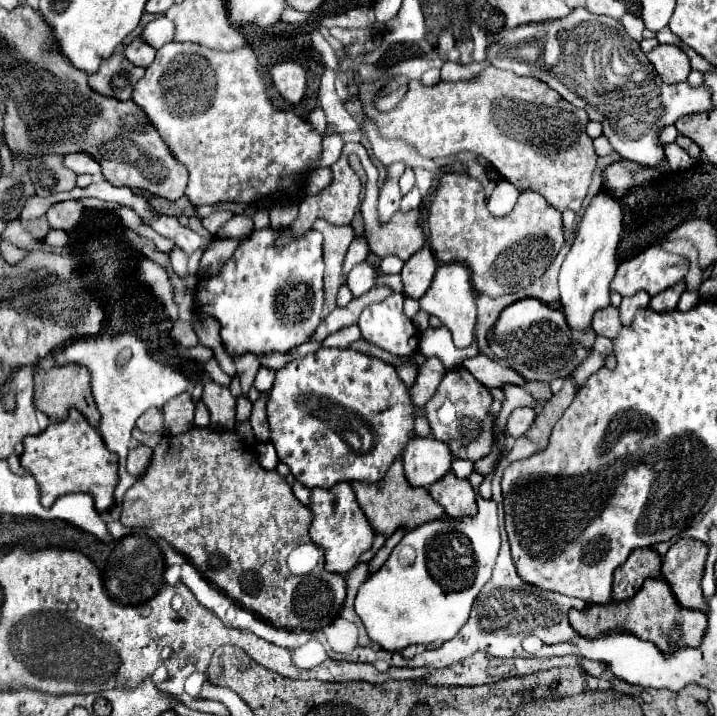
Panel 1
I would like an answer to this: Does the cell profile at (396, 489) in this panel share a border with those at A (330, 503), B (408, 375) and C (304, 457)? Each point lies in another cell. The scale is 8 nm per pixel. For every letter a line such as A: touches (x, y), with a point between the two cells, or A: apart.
A: touches (361, 508)
B: apart
C: touches (378, 482)

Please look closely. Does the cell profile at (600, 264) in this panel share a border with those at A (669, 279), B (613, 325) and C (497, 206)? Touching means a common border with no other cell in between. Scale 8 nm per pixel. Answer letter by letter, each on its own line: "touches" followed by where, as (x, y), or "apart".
A: touches (613, 277)
B: touches (596, 312)
C: apart

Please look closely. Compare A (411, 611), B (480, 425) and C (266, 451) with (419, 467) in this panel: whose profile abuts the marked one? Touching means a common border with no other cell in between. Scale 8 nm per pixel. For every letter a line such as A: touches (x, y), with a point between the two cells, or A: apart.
A: apart
B: touches (444, 443)
C: apart

